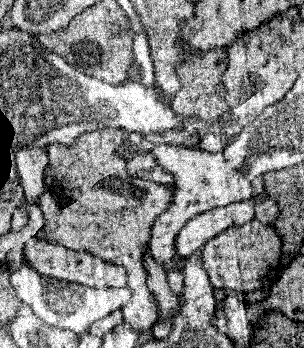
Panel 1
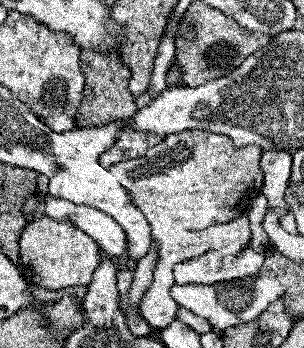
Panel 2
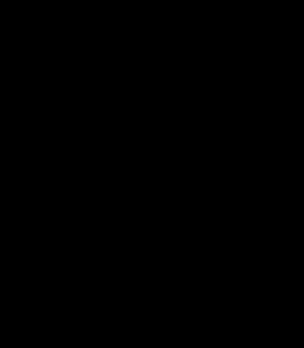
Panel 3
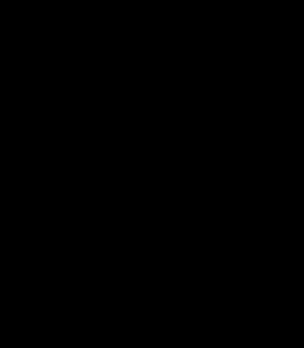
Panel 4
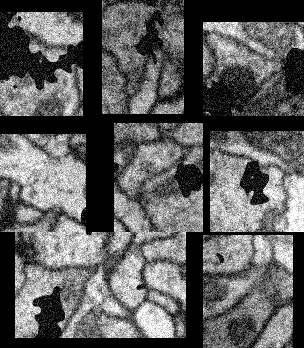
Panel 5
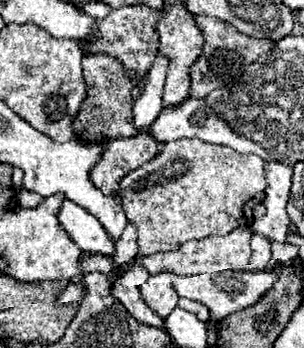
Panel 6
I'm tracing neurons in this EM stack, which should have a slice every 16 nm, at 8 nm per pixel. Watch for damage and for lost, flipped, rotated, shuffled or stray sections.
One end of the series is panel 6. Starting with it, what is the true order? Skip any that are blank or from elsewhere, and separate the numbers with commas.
6, 5, 2, 1

